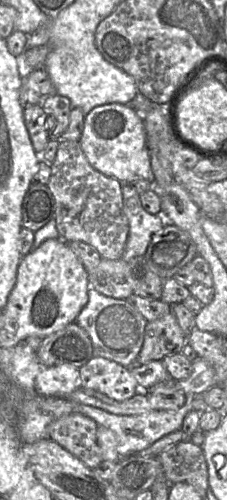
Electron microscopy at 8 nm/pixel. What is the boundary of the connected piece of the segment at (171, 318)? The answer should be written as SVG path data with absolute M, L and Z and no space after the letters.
M169 312L164 316L149 321L145 327L143 346L130 366L138 366L152 360L162 360L166 355L179 353L188 343L188 336L180 328L176 316Z

